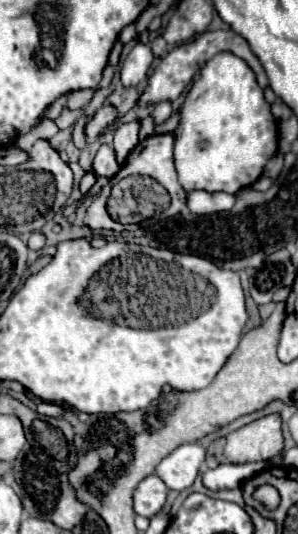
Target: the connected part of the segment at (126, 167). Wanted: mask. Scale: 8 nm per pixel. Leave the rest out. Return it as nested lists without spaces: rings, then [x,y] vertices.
[[[153,134],[153,136],[145,138],[143,142],[139,142],[139,144],[135,146],[135,150],[127,156],[127,162],[121,166],[121,170],[111,178],[110,185],[114,186],[121,178],[125,178],[125,176],[129,176],[129,174],[145,174],[145,176],[151,176],[151,178],[155,178],[155,180],[171,194],[171,206],[153,218],[171,218],[178,215],[185,216],[185,214],[188,213],[186,206],[187,192],[185,192],[183,186],[179,184],[177,172],[175,172],[175,166],[173,166],[173,136],[171,136],[171,134],[161,134],[161,136]]]

